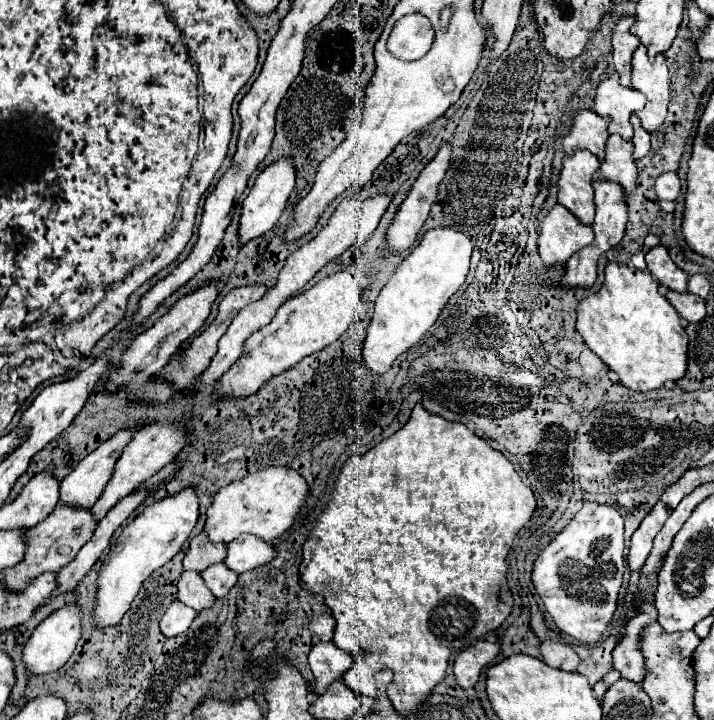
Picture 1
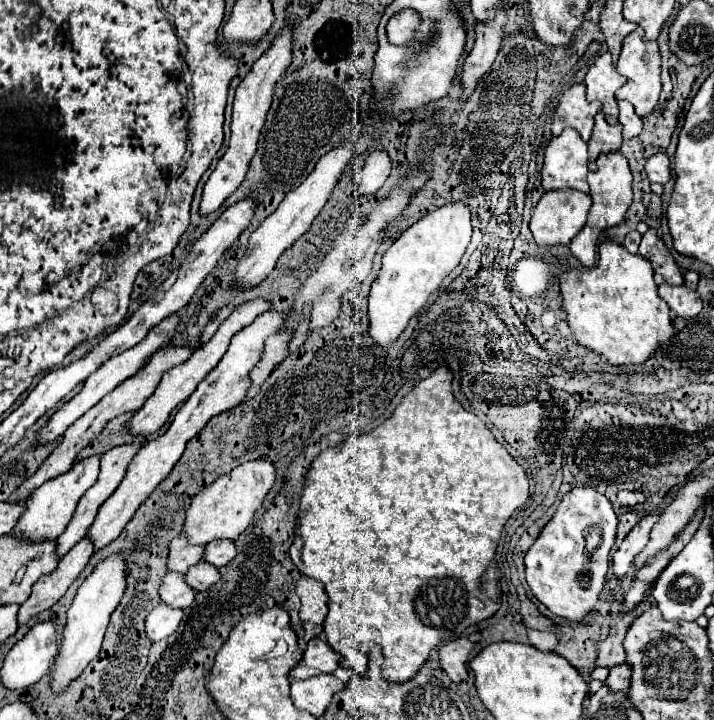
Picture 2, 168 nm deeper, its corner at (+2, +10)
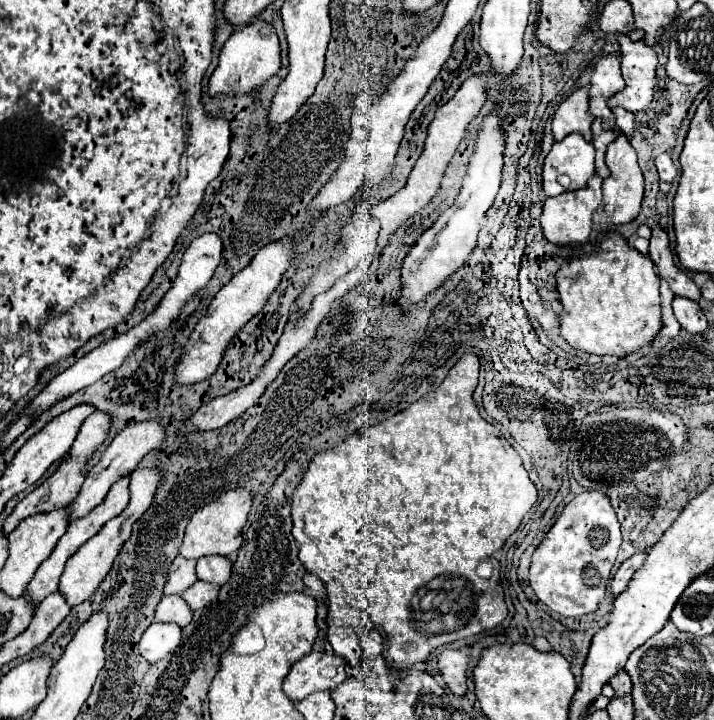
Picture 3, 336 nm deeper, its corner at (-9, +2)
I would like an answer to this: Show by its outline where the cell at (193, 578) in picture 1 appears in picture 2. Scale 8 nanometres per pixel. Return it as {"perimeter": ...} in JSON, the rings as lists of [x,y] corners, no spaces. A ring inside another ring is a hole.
{"perimeter":[[[168,572],[160,586],[160,598],[174,608],[188,608],[194,602],[196,592],[184,582],[184,574]]]}

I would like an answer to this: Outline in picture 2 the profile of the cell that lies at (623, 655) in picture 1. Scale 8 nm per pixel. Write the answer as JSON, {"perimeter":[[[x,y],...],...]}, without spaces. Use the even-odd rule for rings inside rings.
{"perimeter":[[[622,662],[620,666],[612,666],[606,686],[610,690],[628,690],[630,678],[632,678],[632,666],[628,666],[628,662]]]}

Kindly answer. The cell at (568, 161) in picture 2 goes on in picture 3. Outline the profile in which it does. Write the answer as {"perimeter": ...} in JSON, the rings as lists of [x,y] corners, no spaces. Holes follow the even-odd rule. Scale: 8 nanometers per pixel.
{"perimeter":[[[569,134],[561,142],[555,142],[543,162],[543,192],[545,196],[557,196],[569,190],[587,186],[587,180],[595,174],[593,144],[585,142],[581,134]]]}

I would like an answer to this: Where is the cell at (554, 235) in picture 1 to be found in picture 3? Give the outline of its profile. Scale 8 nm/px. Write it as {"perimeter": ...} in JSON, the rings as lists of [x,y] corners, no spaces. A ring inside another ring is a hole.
{"perimeter":[[[595,174],[591,178],[591,182],[587,182],[587,186],[583,190],[573,190],[573,192],[563,192],[555,198],[547,198],[543,204],[543,214],[541,214],[541,226],[543,226],[543,234],[549,242],[565,246],[565,244],[573,244],[573,242],[587,242],[589,234],[591,234],[591,216],[593,212],[599,208],[603,192],[601,192],[601,178]]]}

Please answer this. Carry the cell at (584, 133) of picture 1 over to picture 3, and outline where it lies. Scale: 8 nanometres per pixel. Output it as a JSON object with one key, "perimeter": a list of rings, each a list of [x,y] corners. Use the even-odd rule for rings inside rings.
{"perimeter":[[[587,86],[577,88],[565,102],[559,104],[553,116],[553,136],[563,140],[571,132],[579,132],[587,142],[591,142],[591,122],[593,114],[589,112],[589,90]]]}

